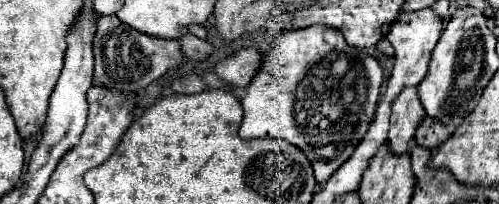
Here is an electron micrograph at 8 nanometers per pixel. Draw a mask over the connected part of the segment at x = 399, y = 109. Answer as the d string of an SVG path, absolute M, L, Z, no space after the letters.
M406 86L392 102L390 132L388 132L388 144L390 144L392 152L402 154L408 150L408 142L412 140L424 114L426 112L418 98L418 88Z

